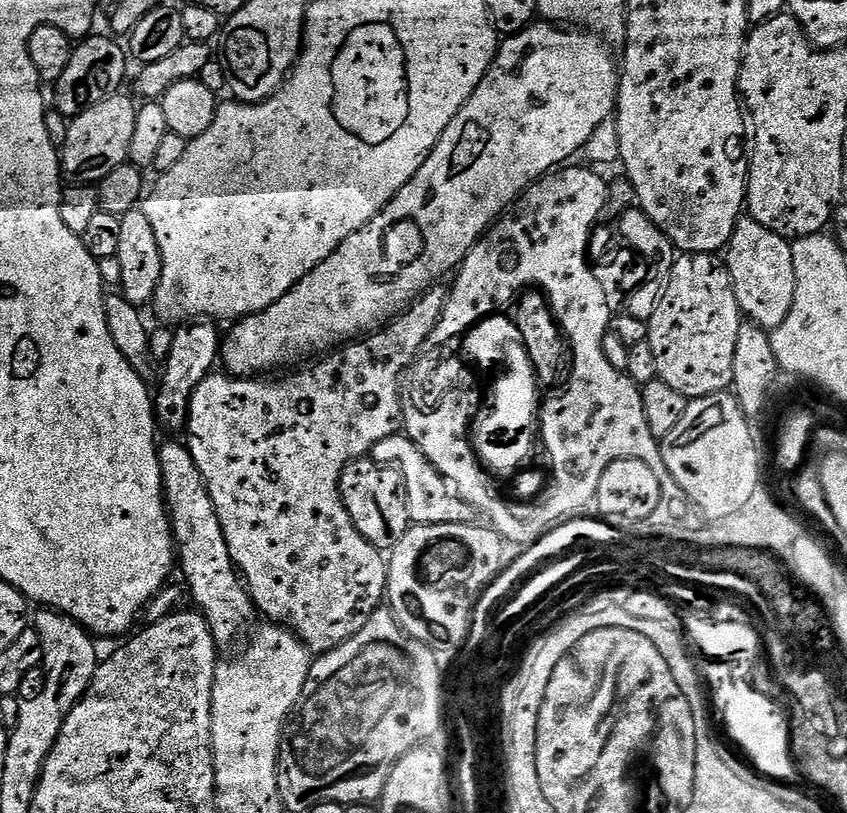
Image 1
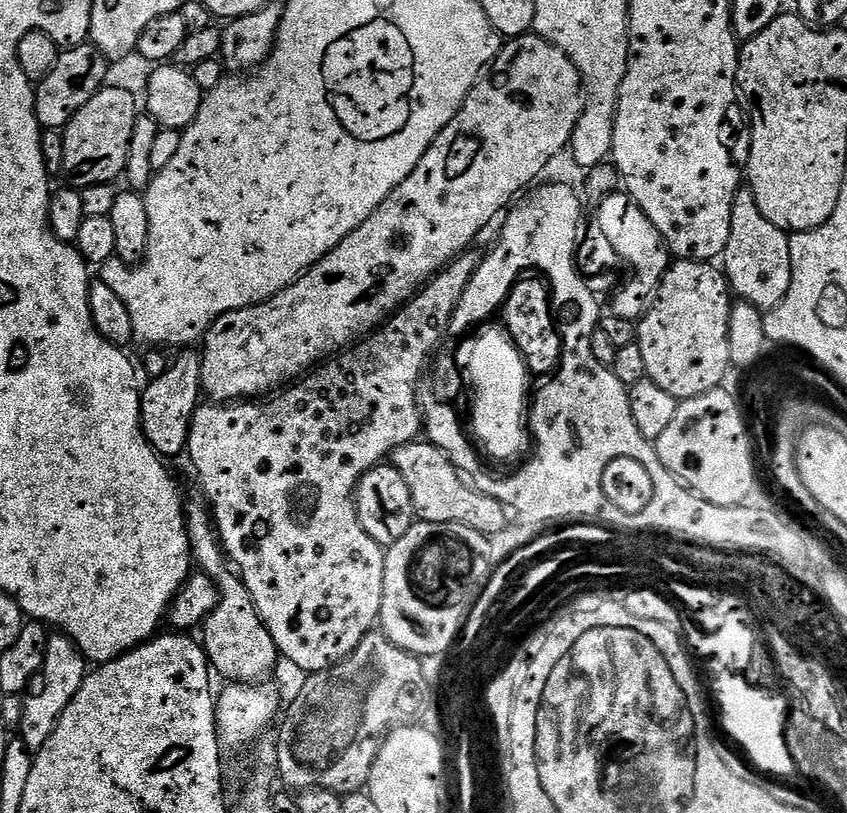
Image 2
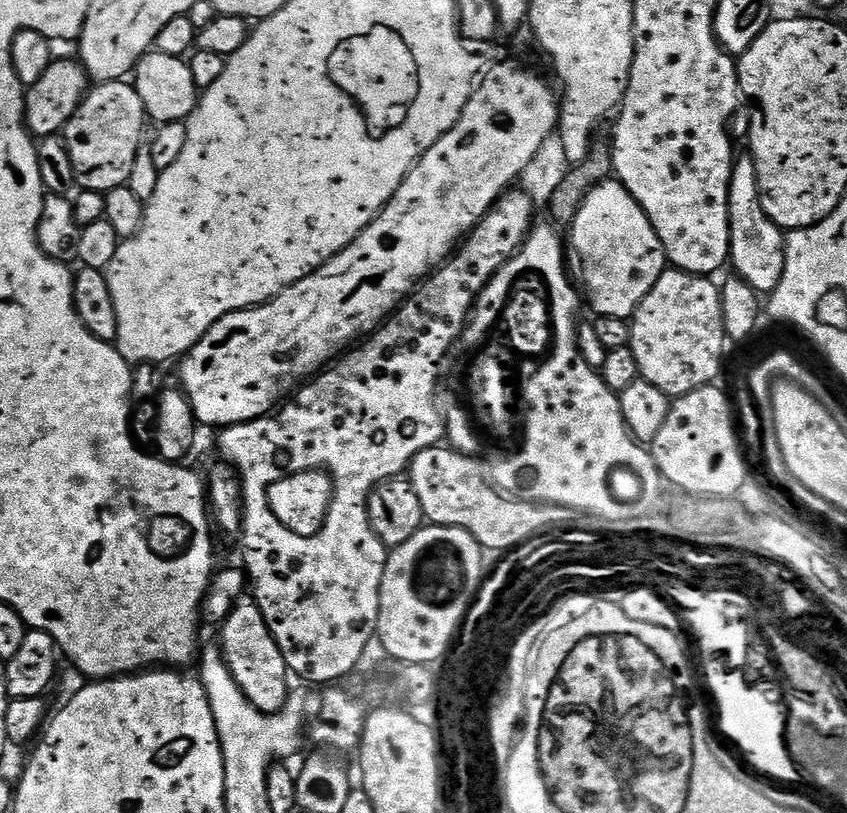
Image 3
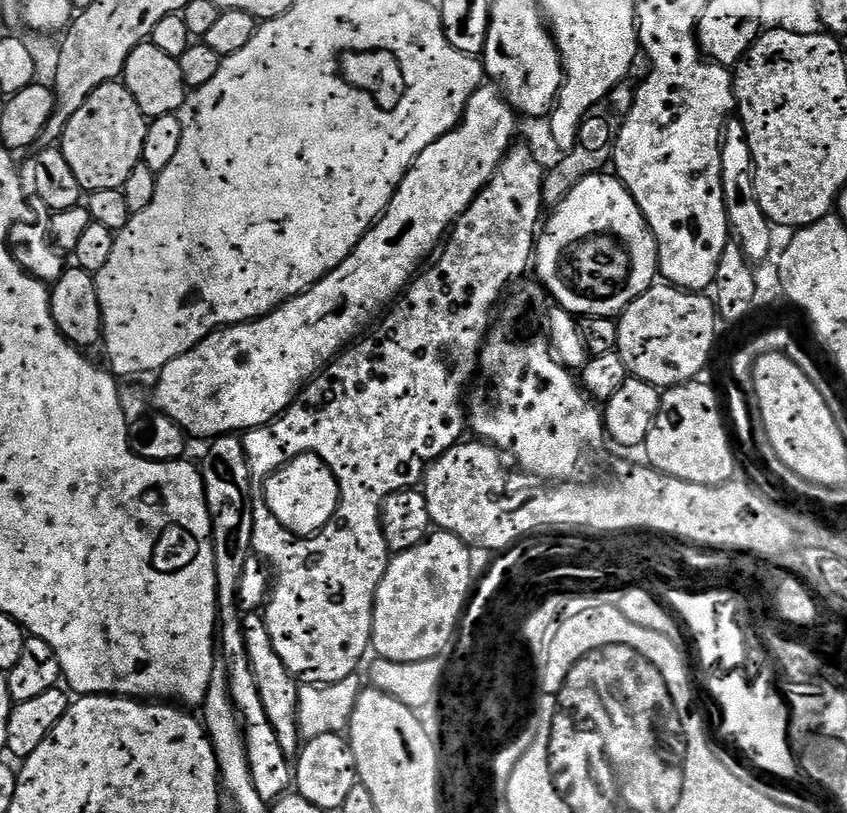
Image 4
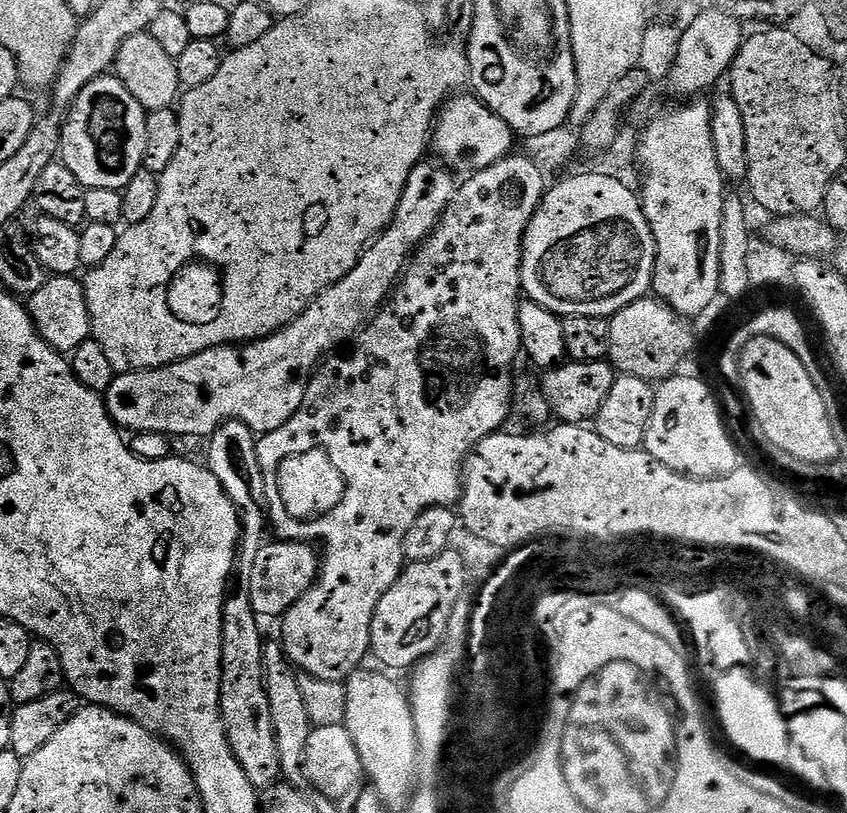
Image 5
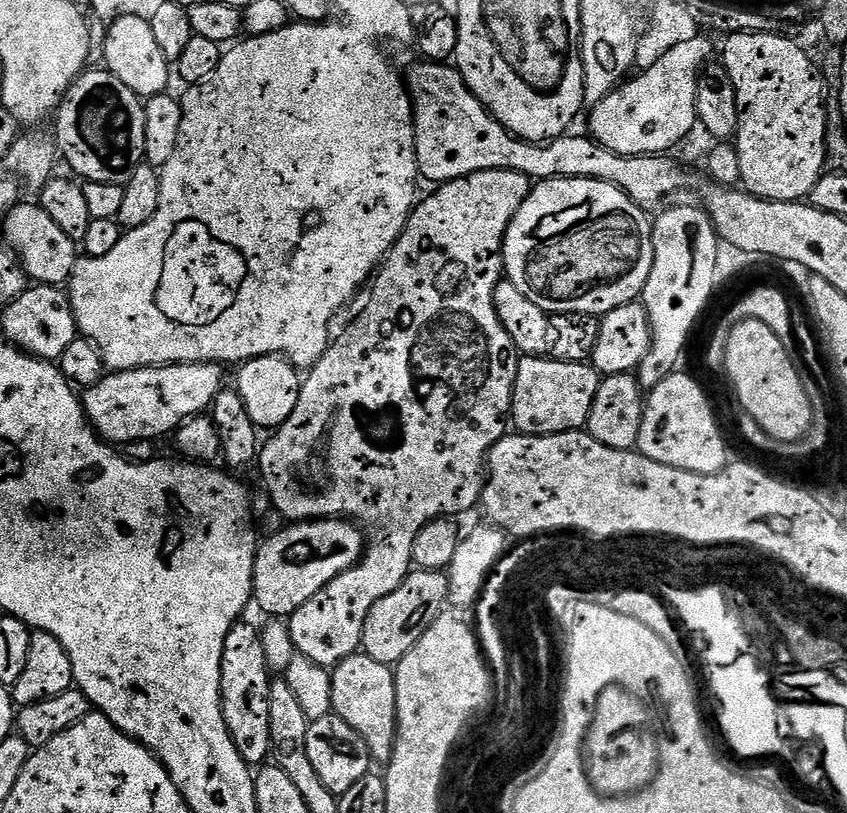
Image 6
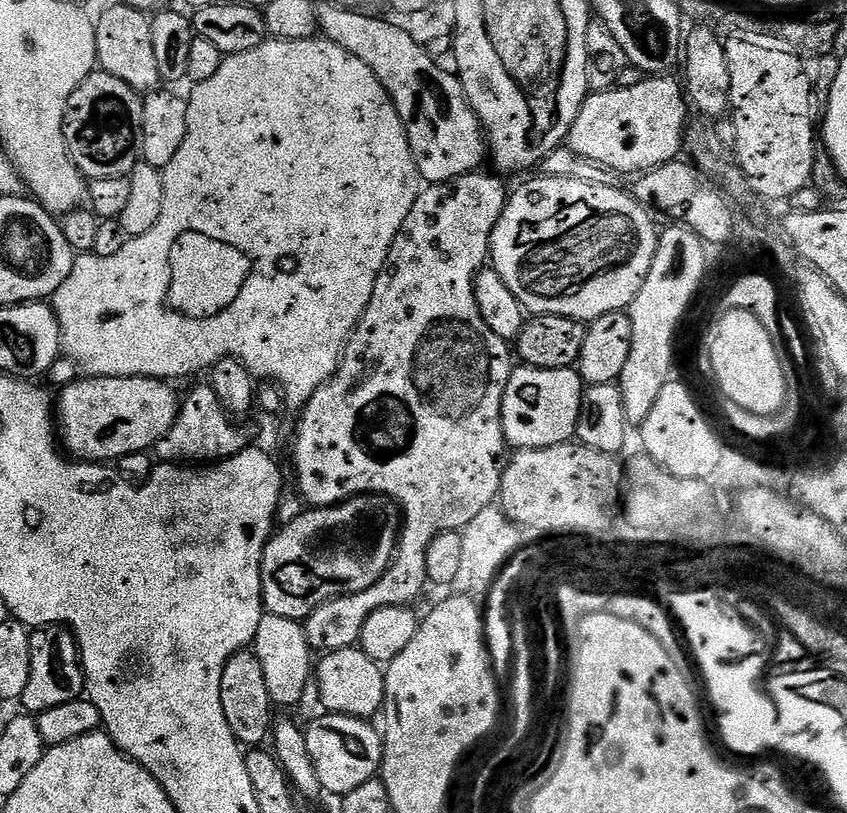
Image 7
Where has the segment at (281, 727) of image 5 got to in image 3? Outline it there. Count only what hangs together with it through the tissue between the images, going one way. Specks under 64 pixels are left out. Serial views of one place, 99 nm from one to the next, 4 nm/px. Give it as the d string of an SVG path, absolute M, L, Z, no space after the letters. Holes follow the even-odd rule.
M238 602L232 607L232 613L219 625L218 639L220 649L224 652L224 661L234 674L234 682L246 694L246 698L254 707L272 716L284 709L284 703L290 695L290 673L286 666L286 658L282 658L282 650L278 650L278 642L274 642L270 626L266 626L266 618L262 610L254 602Z

